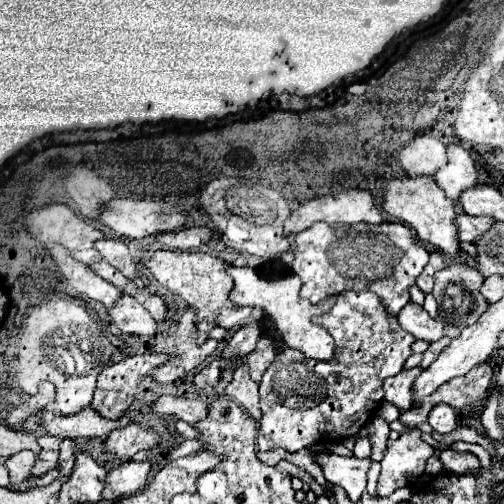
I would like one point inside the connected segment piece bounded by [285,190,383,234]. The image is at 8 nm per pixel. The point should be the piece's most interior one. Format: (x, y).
(354, 206)

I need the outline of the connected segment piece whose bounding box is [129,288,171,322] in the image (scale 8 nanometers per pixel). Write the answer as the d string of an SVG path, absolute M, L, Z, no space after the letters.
M139 288L131 290L129 294L133 294L133 296L135 296L135 298L137 298L137 300L139 300L151 314L155 314L159 322L167 320L171 308L167 306L167 302L165 302L163 296L159 296L159 294L151 294L151 292L147 292L147 290L139 290Z

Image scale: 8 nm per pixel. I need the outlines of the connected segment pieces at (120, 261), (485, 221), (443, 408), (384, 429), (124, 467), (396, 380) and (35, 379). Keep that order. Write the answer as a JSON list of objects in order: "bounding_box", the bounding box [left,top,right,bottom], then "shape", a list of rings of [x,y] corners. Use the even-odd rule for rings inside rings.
[{"bounding_box":[95,238,143,282],"shape":[[[103,238],[99,242],[95,242],[95,248],[101,252],[101,256],[115,268],[119,268],[119,272],[123,272],[129,280],[133,282],[143,282],[139,278],[137,272],[137,264],[131,258],[131,252],[127,248],[127,244],[119,238]]]},{"bounding_box":[457,212,495,242],"shape":[[[463,212],[457,216],[457,220],[459,220],[461,242],[475,242],[485,232],[489,232],[495,224],[495,220],[491,220],[489,216],[467,216]]]},{"bounding_box":[429,404,457,434],"shape":[[[437,404],[429,414],[429,424],[439,434],[453,432],[457,428],[457,410],[453,410],[449,404]]]},{"bounding_box":[365,416,389,462],"shape":[[[381,416],[371,418],[365,428],[369,430],[369,440],[373,444],[373,452],[371,452],[371,460],[379,462],[383,458],[383,452],[387,448],[387,436],[389,436],[389,426]]]},{"bounding_box":[103,462,149,500],"shape":[[[123,462],[117,468],[113,468],[107,476],[107,488],[103,490],[105,500],[119,500],[125,496],[131,496],[145,488],[147,476],[149,476],[149,462]]]},{"bounding_box":[383,366,421,412],"shape":[[[421,366],[411,368],[411,370],[403,370],[397,376],[391,376],[385,380],[383,388],[385,388],[385,400],[391,402],[393,406],[397,406],[401,412],[409,410],[413,406],[413,382],[415,378],[421,374]]]},{"bounding_box":[17,300,115,416],"shape":[[[49,300],[49,302],[45,302],[45,304],[41,304],[41,306],[35,306],[33,310],[31,310],[31,314],[29,314],[29,318],[27,318],[27,322],[25,322],[25,328],[23,328],[23,342],[21,342],[21,352],[19,352],[19,358],[17,358],[17,378],[19,378],[19,384],[21,384],[21,388],[25,390],[25,392],[29,392],[29,384],[31,386],[37,386],[39,382],[43,382],[43,380],[51,380],[55,386],[57,386],[57,396],[55,396],[55,414],[61,414],[61,416],[73,416],[73,414],[79,414],[83,408],[87,408],[91,402],[93,402],[93,392],[95,392],[95,386],[97,386],[97,376],[99,376],[99,372],[107,366],[107,362],[111,360],[111,354],[113,354],[113,350],[115,350],[115,346],[109,342],[109,338],[105,336],[105,332],[103,332],[103,328],[101,328],[101,322],[97,320],[97,318],[91,318],[89,316],[89,312],[87,312],[87,308],[83,308],[83,306],[79,306],[79,304],[75,304],[75,302],[71,302],[71,300]],[[81,350],[87,350],[87,352],[91,352],[89,356],[91,358],[87,358],[87,360],[83,360],[83,356],[85,356],[85,352],[81,352]]]}]

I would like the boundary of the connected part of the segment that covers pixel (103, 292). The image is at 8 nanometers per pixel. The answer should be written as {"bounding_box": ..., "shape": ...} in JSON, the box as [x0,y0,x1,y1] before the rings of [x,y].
{"bounding_box":[47,244,123,308],"shape":[[[47,244],[47,248],[49,248],[51,256],[57,260],[59,268],[63,270],[63,276],[71,282],[71,286],[77,292],[81,292],[81,294],[85,294],[85,296],[105,304],[107,308],[115,306],[115,302],[123,296],[123,292],[117,286],[113,286],[111,282],[107,282],[99,274],[95,274],[91,270],[91,266],[75,260],[67,252],[65,246],[61,246],[61,244]]]}

